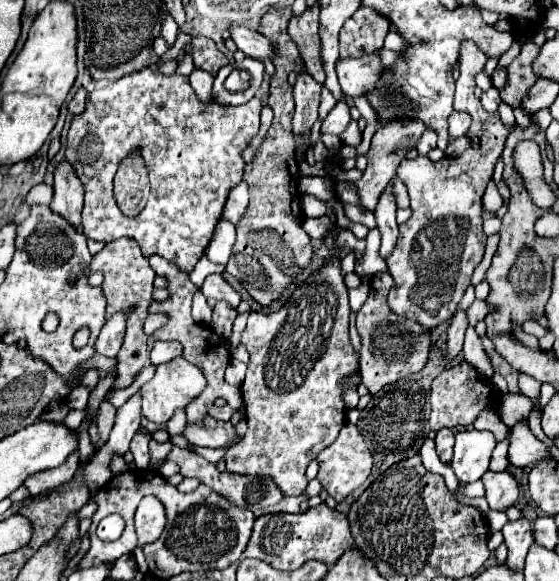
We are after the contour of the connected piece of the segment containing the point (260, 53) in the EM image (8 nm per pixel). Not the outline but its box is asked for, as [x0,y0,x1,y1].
[230,26,272,60]

